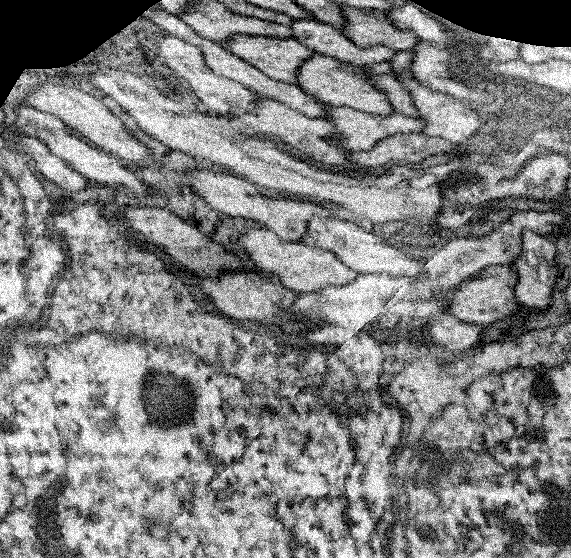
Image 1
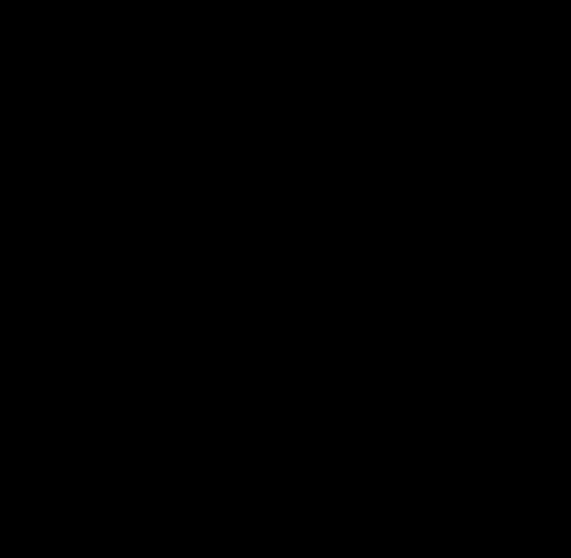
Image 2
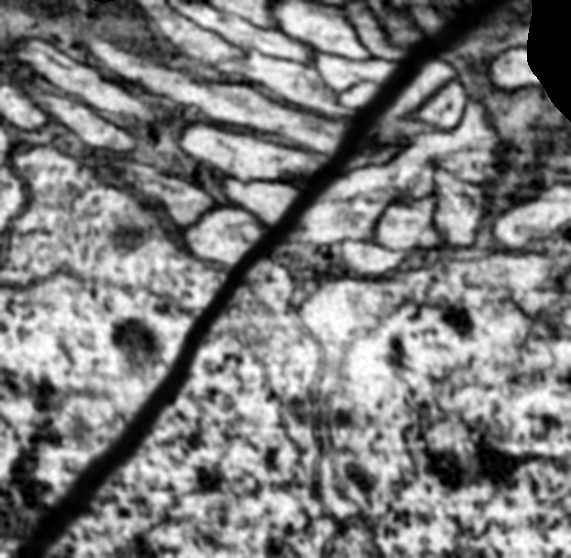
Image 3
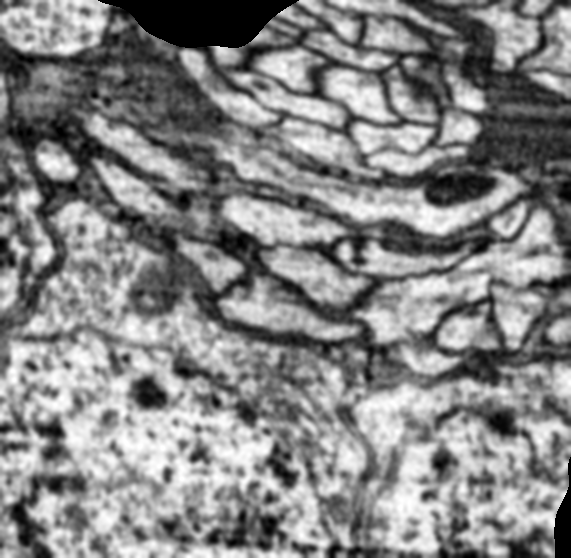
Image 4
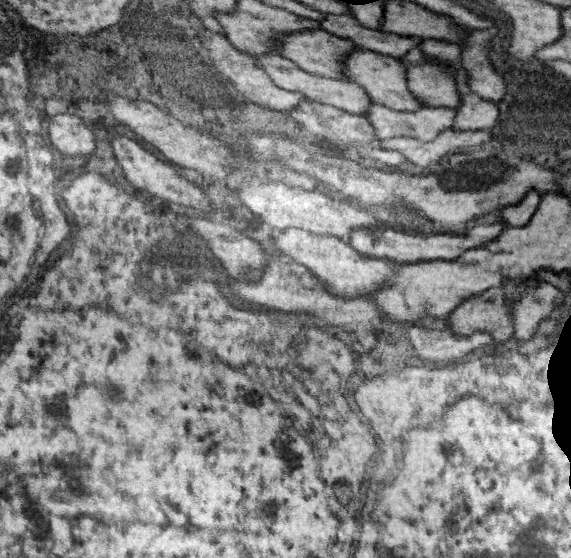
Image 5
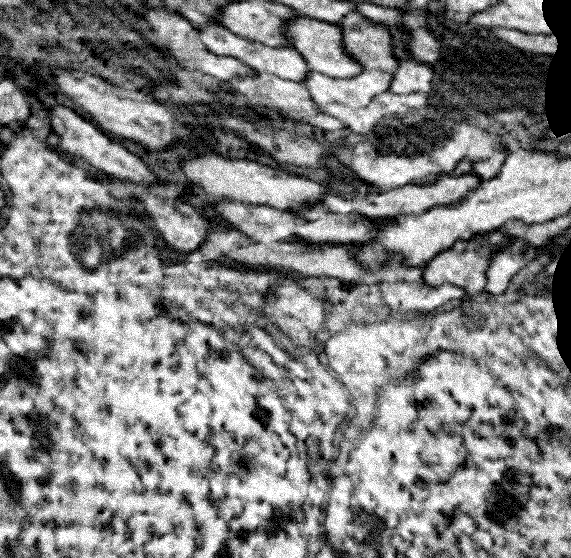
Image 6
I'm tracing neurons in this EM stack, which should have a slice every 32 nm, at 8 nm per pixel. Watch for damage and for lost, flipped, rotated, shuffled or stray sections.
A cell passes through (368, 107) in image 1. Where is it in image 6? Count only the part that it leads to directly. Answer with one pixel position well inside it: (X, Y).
(320, 43)

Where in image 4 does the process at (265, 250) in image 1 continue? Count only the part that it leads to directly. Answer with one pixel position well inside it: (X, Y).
(320, 278)

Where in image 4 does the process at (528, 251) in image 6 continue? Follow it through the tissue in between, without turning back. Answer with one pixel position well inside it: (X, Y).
(516, 313)

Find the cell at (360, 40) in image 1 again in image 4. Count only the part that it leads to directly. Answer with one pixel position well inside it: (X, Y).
(390, 34)

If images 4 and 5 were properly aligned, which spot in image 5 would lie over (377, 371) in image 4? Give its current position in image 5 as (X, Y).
(384, 355)

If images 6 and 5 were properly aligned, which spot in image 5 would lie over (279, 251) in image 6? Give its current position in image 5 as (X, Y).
(311, 296)

